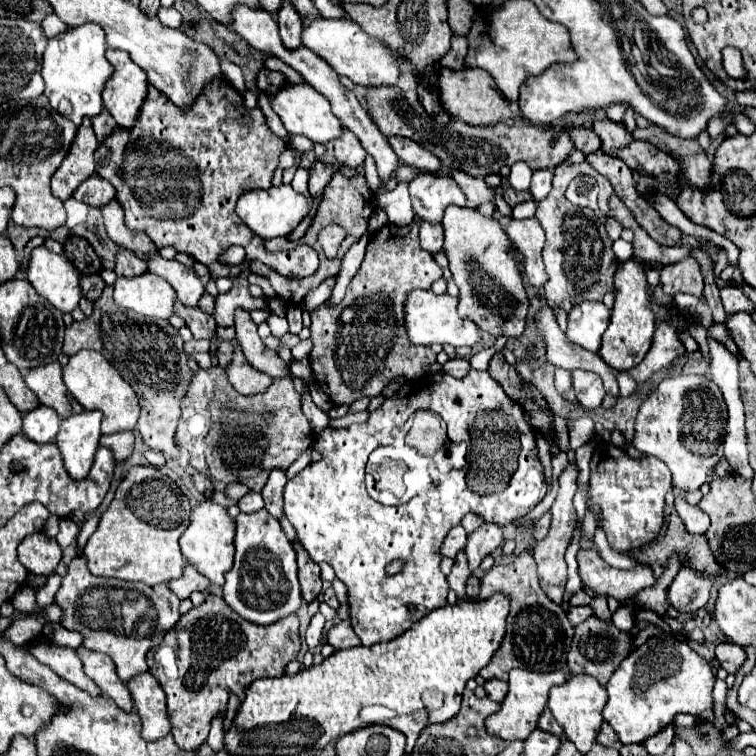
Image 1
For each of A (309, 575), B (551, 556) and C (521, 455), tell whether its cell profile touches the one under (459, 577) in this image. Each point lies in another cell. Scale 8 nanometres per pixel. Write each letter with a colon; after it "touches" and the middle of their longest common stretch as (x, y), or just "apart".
A: apart
B: apart
C: touches (447, 582)

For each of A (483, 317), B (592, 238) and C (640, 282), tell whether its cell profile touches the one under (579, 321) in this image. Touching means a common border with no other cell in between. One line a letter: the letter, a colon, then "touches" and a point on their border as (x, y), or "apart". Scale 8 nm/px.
A: apart
B: touches (584, 300)
C: touches (604, 331)

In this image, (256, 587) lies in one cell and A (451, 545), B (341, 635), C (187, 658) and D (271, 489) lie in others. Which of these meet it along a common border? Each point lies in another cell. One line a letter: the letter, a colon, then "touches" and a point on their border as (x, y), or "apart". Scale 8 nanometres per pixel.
A: apart
B: apart
C: touches (251, 621)
D: touches (270, 513)

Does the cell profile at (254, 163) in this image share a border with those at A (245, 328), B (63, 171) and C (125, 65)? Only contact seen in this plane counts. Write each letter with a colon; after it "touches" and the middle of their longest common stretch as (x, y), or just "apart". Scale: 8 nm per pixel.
A: apart
B: touches (94, 159)
C: touches (138, 111)

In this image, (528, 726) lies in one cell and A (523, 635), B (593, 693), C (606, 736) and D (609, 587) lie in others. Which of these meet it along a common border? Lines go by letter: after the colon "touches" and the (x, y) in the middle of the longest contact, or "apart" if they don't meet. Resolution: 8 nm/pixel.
A: touches (534, 671)
B: touches (555, 685)
C: apart
D: apart

